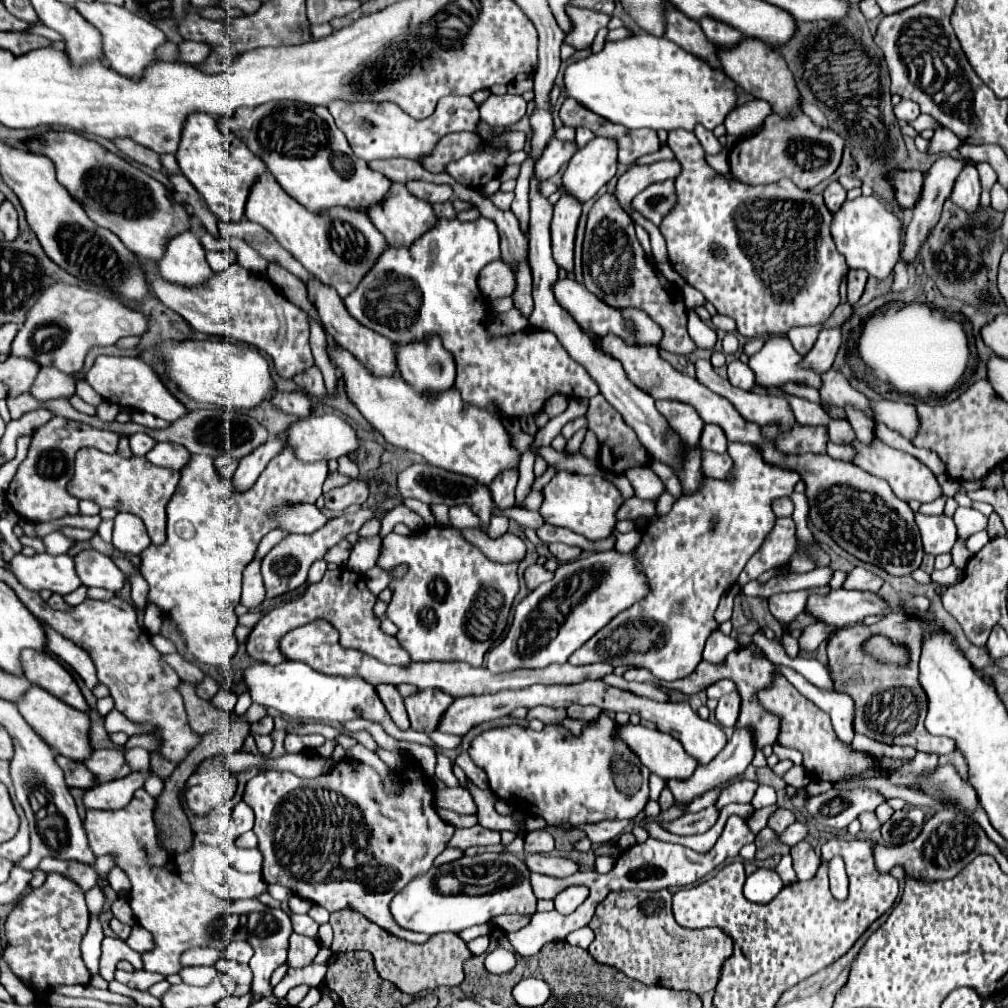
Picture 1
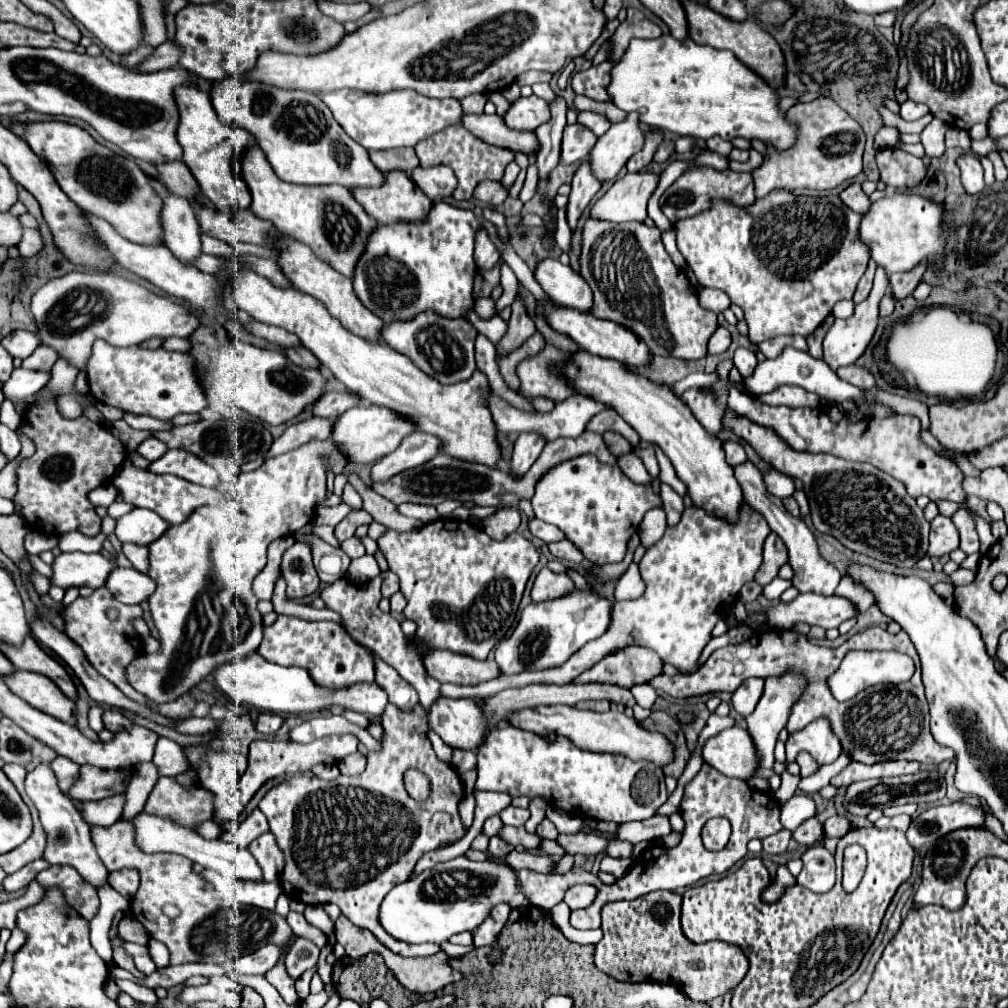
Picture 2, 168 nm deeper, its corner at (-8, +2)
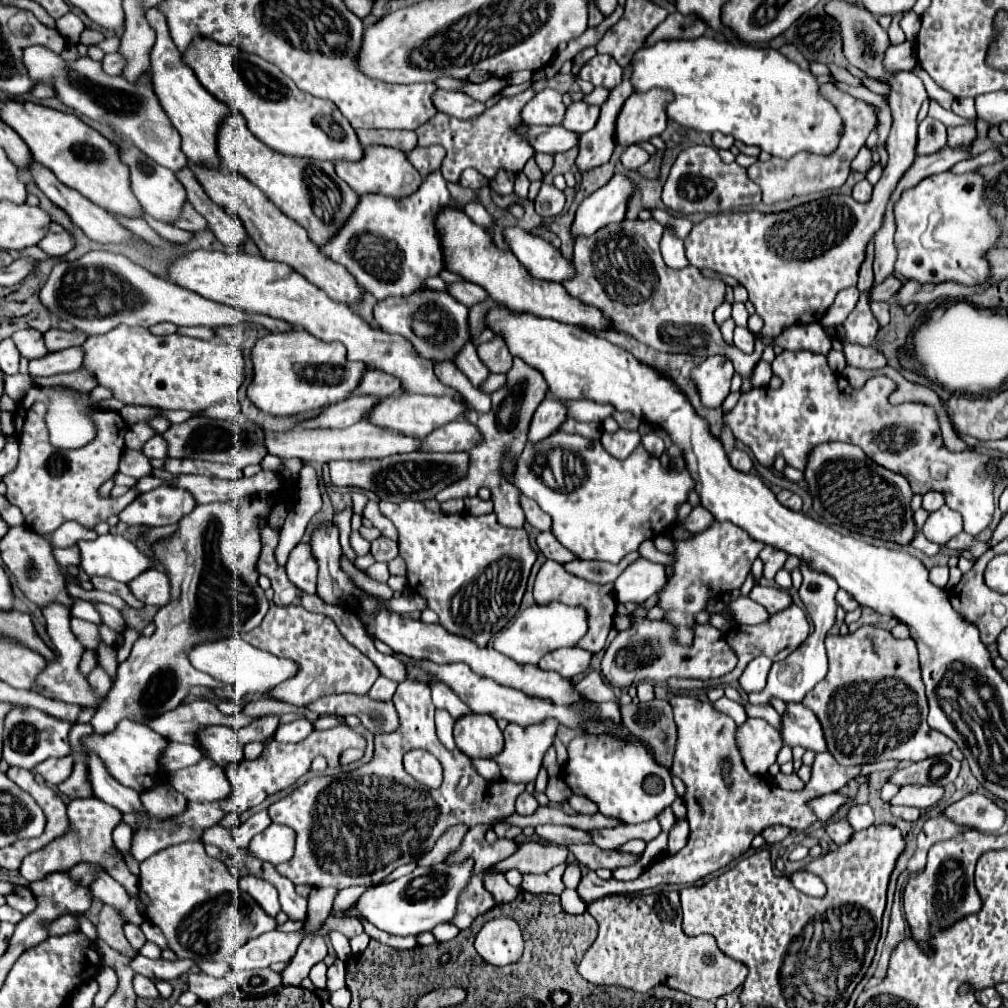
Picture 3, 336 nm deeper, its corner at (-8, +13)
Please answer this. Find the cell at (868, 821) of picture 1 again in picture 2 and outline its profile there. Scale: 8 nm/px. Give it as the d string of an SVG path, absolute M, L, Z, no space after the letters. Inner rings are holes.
M898 815L898 817L882 817L874 825L878 825L878 827L894 827L894 829L906 831L910 827L910 821L912 819L908 815Z

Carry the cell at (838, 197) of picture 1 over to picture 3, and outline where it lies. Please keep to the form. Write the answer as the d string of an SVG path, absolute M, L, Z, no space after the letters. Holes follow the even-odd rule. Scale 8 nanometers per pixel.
M862 180L852 188L852 198L858 202L868 202L870 194L872 194L872 184L868 180Z

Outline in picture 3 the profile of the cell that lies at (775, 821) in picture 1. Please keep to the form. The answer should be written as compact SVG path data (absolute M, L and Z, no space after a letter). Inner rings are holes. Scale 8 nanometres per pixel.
M830 820L830 822L824 826L824 830L828 832L828 836L830 836L836 844L844 844L844 842L852 836L852 832L854 832L846 820Z

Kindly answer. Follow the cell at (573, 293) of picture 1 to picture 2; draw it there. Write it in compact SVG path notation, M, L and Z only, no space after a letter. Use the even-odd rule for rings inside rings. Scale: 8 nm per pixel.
M542 259L534 269L534 279L544 293L558 305L588 311L592 307L592 291L580 273L570 265L562 265L558 259Z

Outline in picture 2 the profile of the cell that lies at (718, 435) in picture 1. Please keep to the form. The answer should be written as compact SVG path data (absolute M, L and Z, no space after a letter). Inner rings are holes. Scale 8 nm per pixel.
M726 441L726 443L724 443L724 451L726 451L726 461L728 461L732 467L746 461L746 453L744 453L742 445L738 445L738 443Z

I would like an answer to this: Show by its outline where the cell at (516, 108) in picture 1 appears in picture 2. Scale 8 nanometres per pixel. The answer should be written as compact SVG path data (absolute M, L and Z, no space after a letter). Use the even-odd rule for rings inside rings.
M530 95L520 97L512 103L512 109L504 115L504 121L508 127L516 131L536 131L542 123L550 119L550 107L544 99Z

